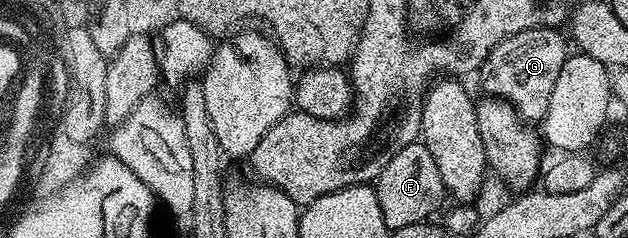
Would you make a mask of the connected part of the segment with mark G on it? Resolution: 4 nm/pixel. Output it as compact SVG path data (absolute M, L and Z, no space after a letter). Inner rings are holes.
M531 28L522 30L522 34L507 36L489 54L478 77L484 83L489 97L505 100L512 105L525 122L543 121L550 106L554 84L558 81L558 74L562 71L564 61L570 55L570 44L563 31L554 28ZM569 48L569 49L568 49ZM536 120L536 121L532 121Z

